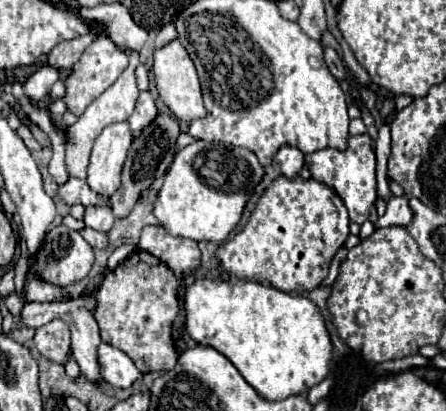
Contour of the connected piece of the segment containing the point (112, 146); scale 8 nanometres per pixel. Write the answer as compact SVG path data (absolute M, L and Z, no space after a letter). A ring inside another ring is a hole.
M128 121L106 125L96 137L88 167L88 185L92 191L110 197L120 187L120 171L132 145L132 129Z

